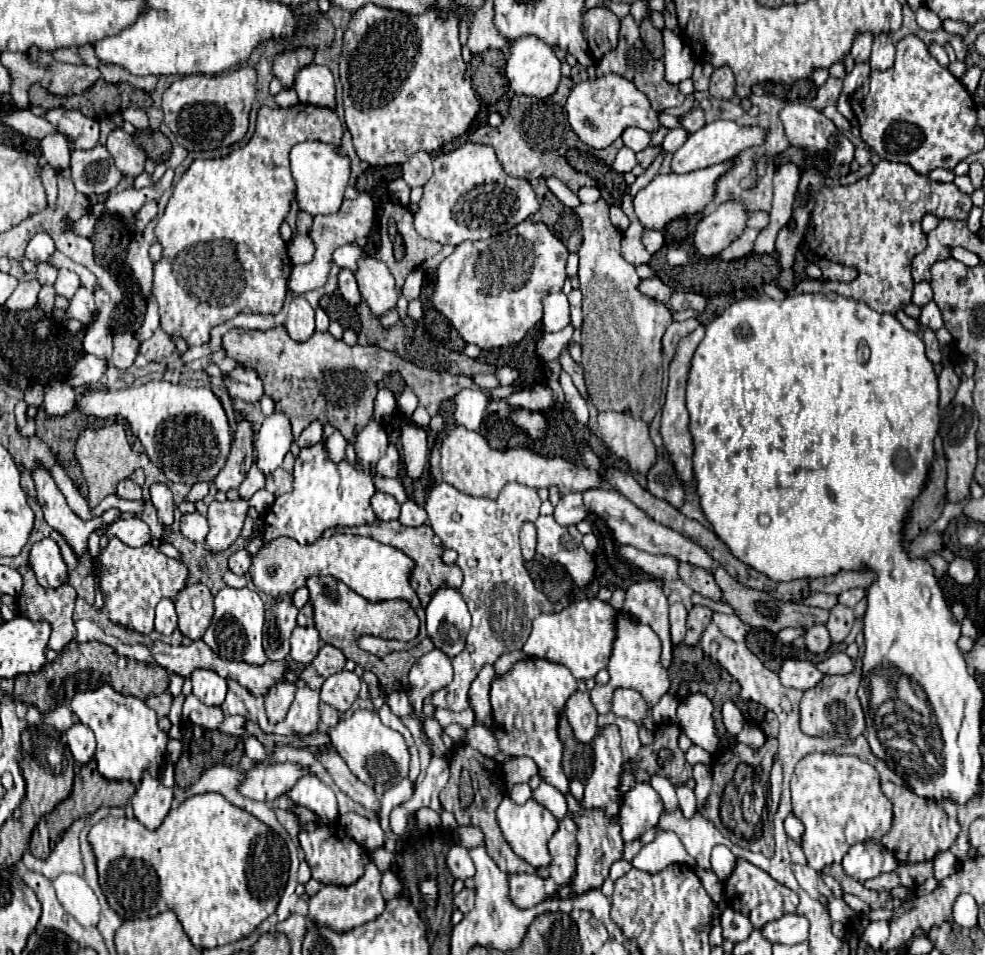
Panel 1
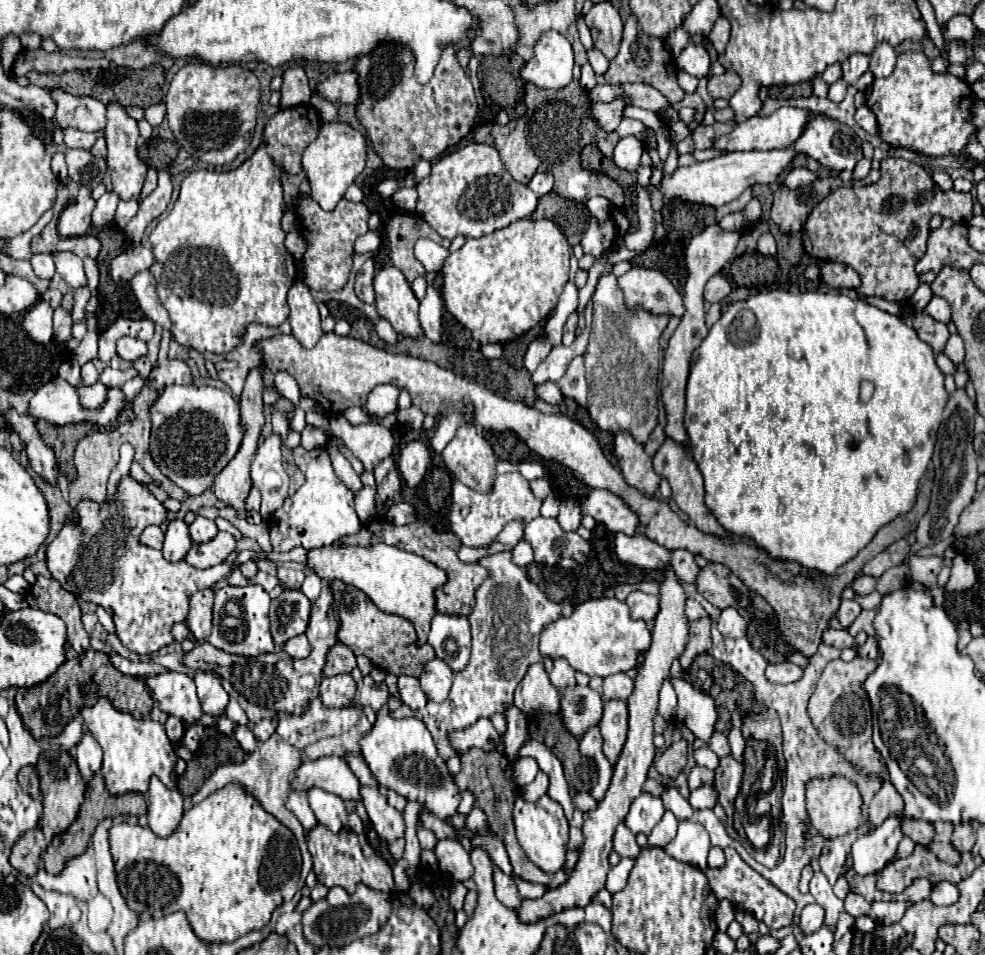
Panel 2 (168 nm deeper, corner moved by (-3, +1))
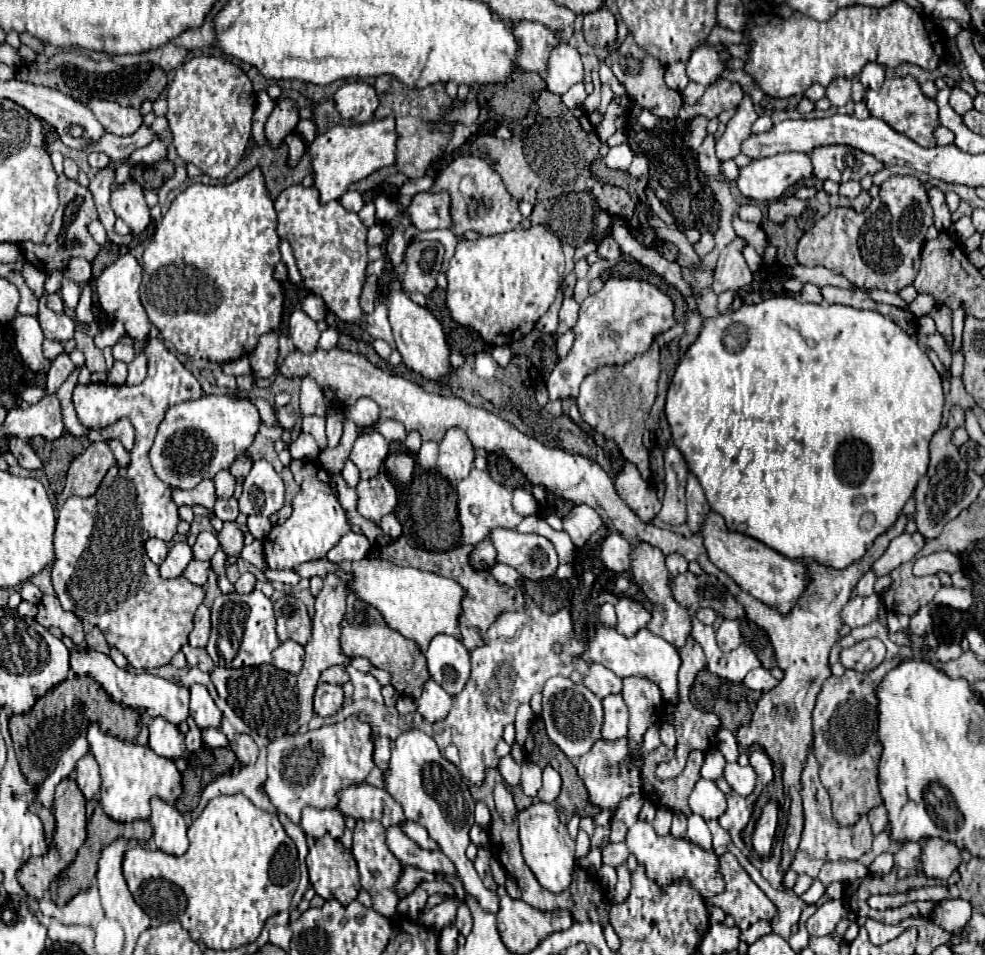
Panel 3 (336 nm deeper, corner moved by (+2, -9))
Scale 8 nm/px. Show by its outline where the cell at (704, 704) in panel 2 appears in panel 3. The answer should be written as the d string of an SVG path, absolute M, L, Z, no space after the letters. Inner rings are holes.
M597 625L593 631L585 631L585 635L591 637L587 641L587 649L583 653L583 657L589 663L593 663L593 661L601 663L619 677L645 677L659 685L665 701L675 703L677 671L681 667L681 657L679 657L679 651L671 643L667 643L663 637L655 637L647 629L641 629L633 637L623 637L617 633L617 629Z

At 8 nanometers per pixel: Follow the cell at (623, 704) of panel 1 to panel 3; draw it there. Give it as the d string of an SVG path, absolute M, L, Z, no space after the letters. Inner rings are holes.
M591 663L587 673L585 673L585 679L583 679L583 685L593 691L599 699L611 695L611 693L619 693L621 691L621 677L617 677L611 669L599 665L599 663Z

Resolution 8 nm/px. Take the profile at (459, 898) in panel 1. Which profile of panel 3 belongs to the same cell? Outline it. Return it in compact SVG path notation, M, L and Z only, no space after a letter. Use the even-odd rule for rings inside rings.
M461 903L461 905L459 905L459 909L457 909L455 927L457 927L457 929L459 929L459 933L461 933L461 935L465 935L465 937L471 933L471 927L473 927L473 917L471 917L469 907L467 907L465 903Z

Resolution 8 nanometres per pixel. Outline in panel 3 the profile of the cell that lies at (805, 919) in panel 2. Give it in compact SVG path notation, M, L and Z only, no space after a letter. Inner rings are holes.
M827 901L805 923L809 935L831 935L837 923L849 913L847 901Z

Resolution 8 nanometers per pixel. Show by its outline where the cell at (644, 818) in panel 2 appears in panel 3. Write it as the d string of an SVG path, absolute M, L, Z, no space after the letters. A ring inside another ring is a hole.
M637 821L629 829L625 843L627 843L629 851L637 857L637 861L645 867L647 877L651 881L655 881L661 891L669 883L679 881L679 879L683 879L685 885L691 885L693 889L697 889L703 899L715 897L715 895L725 891L725 881L723 881L723 875L719 873L719 857L713 851L709 853L703 847L699 847L699 845L695 845L691 841L685 841L685 839L677 841L673 835L659 837L651 829L651 823L647 823L647 821Z

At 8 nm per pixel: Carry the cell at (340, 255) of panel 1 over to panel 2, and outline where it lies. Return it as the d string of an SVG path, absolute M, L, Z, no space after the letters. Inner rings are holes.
M368 231L366 235L362 235L362 237L356 239L356 243L354 243L354 253L356 253L356 255L364 255L364 253L370 253L370 251L376 251L378 245L380 245L380 235Z

